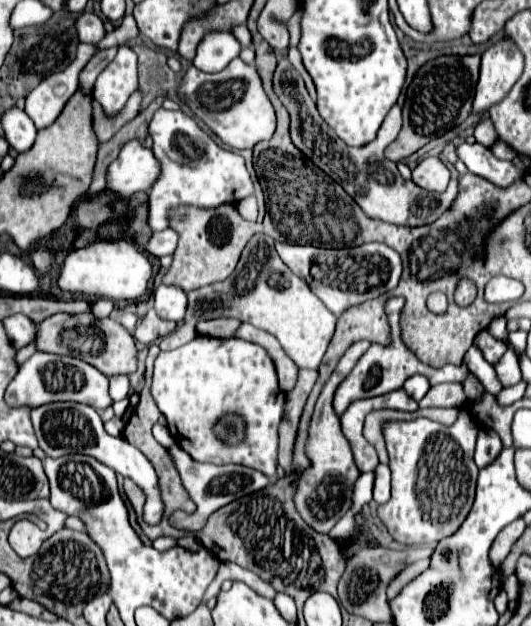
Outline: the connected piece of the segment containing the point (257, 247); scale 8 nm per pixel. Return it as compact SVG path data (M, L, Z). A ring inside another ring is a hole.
M257 233L249 239L237 263L237 269L225 281L211 283L207 287L199 287L187 293L187 313L181 327L181 337L179 337L179 329L177 329L177 339L175 339L175 331L163 337L159 341L161 351L171 351L191 341L191 337L185 335L193 335L193 327L197 321L199 321L197 333L211 335L211 337L235 335L241 321L251 323L253 327L271 333L281 343L283 351L295 361L295 365L307 367L307 369L299 369L299 381L295 383L293 391L285 393L283 419L279 425L279 441L283 437L295 437L305 399L317 379L317 371L309 371L309 369L319 367L325 349L333 337L337 317L331 311L327 311L327 307L311 293L311 289L305 285L303 279L299 279L295 273L291 273L291 269L287 269L287 265L275 253L275 241L269 235ZM217 317L235 317L235 319L217 319Z

